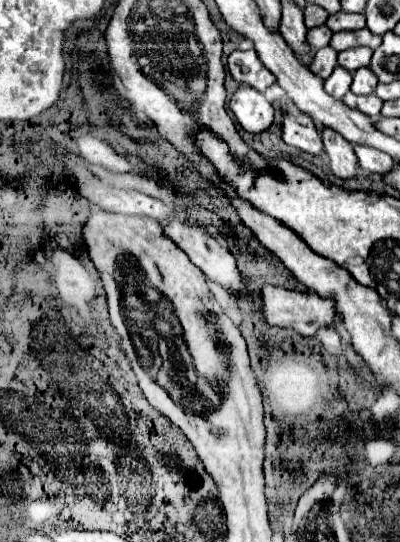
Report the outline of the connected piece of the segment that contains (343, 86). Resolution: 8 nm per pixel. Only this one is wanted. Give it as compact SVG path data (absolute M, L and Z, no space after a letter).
M336 66L332 76L326 78L324 82L324 88L330 96L334 96L336 100L342 100L342 96L350 90L350 84L352 84L352 74L346 70L346 68L340 68Z

